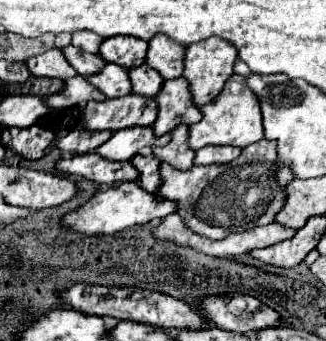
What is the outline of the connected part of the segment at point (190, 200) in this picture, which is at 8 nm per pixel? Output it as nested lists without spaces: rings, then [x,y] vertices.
[[[262,139],[242,149],[240,157],[226,165],[194,165],[188,171],[174,169],[162,163],[160,197],[178,203],[178,215],[194,231],[208,239],[224,239],[232,233],[242,233],[260,225],[274,223],[276,213],[286,203],[286,185],[294,179],[290,173],[280,173],[276,141]]]

